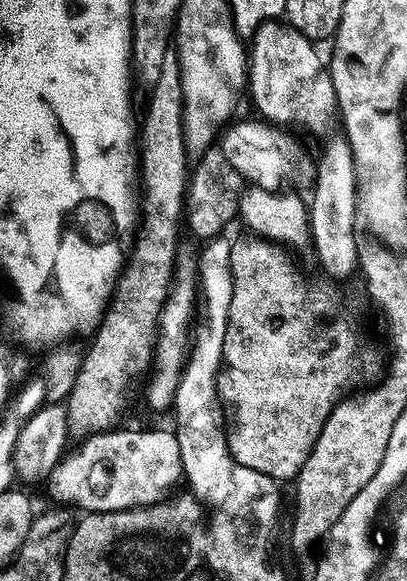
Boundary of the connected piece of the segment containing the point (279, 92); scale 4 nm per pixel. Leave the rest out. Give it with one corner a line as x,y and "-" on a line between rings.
269,19
261,22
257,26
255,33
250,38
250,56
248,59
248,79
246,82
247,92
252,92
252,101
256,104
256,109
261,118
267,119
272,123
285,123
284,121
306,121
310,125
324,125
328,121
328,116
333,115
336,104
336,92
334,91
334,83
331,76
324,75
320,77
320,57
316,54
317,46
309,41
307,37
303,37
293,25
289,25
280,19

